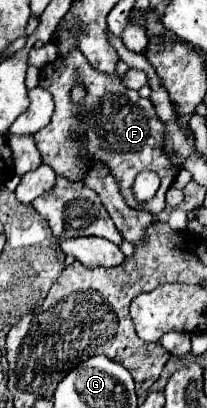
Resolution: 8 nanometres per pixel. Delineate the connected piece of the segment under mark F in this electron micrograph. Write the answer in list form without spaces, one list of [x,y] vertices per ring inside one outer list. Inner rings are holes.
[[[73,49],[67,53],[67,57],[55,59],[51,65],[45,65],[39,75],[39,87],[47,89],[53,99],[55,99],[55,113],[51,123],[37,131],[33,135],[37,149],[43,157],[43,163],[55,169],[57,175],[67,177],[69,181],[83,181],[87,175],[87,165],[89,161],[103,161],[111,169],[111,175],[119,181],[119,191],[123,193],[123,199],[131,209],[143,209],[153,215],[163,211],[165,207],[165,193],[175,181],[175,175],[179,173],[171,157],[163,151],[163,135],[165,127],[163,121],[157,119],[153,103],[149,99],[141,99],[137,91],[127,89],[117,73],[99,73],[97,71],[97,113],[87,113],[85,105],[75,105],[71,101],[71,89],[73,85],[81,83],[87,91],[91,89],[91,77],[93,77],[93,67],[89,65],[87,59],[81,59],[83,55]],[[71,55],[75,59],[71,59]],[[109,99],[109,111],[103,109],[103,101]],[[109,127],[109,129],[107,129]],[[141,171],[155,171],[161,179],[159,193],[147,203],[137,203],[131,185],[137,173]]]

